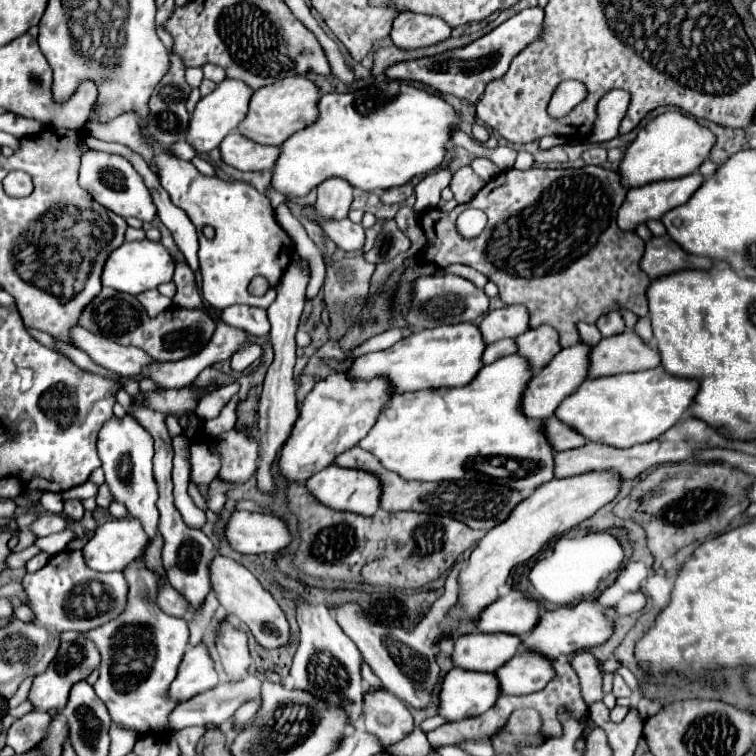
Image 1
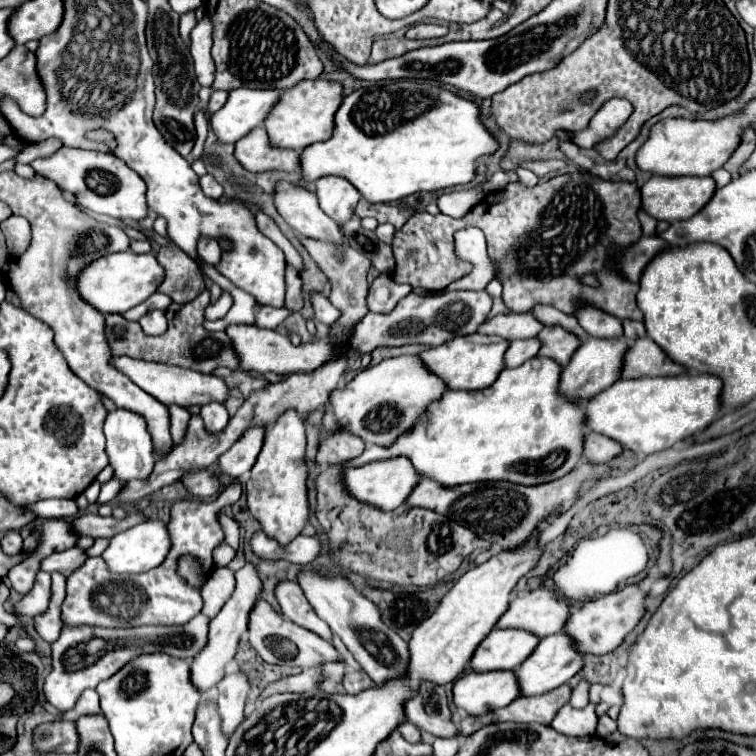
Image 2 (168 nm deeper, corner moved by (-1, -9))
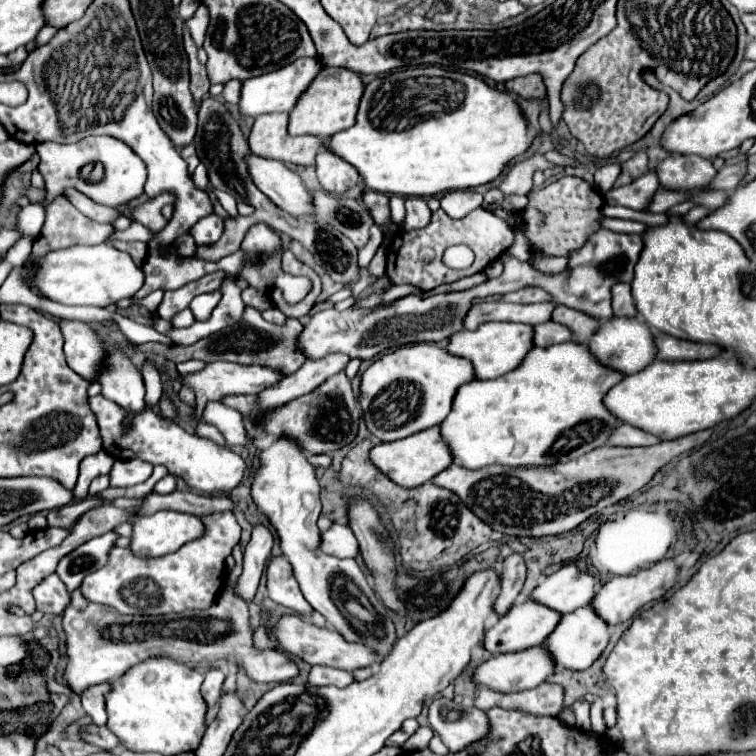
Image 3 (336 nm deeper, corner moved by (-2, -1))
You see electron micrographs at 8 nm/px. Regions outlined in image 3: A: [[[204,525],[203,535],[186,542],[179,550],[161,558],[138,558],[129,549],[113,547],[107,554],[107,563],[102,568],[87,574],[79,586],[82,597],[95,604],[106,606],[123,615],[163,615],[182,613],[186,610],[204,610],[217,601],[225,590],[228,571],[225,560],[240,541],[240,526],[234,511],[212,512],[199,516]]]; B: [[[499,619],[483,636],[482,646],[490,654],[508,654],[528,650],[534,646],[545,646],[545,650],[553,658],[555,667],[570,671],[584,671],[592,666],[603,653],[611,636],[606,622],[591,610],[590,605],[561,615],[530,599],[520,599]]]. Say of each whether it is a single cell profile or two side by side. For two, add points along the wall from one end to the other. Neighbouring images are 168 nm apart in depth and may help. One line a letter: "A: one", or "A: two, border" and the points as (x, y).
A: one
B: two, border (561, 615), (551, 630), (541, 645)

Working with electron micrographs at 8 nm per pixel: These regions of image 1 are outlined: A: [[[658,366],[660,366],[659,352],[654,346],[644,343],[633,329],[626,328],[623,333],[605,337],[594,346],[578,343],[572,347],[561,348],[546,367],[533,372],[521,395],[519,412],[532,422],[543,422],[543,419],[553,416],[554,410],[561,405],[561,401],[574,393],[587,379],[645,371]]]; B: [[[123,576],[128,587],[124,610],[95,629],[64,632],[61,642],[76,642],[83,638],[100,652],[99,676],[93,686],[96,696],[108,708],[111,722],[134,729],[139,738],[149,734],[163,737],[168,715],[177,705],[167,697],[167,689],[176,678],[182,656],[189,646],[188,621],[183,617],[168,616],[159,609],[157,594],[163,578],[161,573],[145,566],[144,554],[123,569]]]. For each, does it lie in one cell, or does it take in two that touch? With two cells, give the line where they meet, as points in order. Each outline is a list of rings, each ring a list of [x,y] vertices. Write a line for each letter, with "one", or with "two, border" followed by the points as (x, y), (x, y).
A: two, border (591, 346), (587, 355), (586, 379)
B: one

